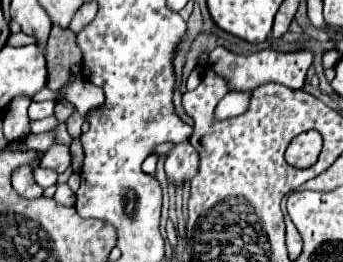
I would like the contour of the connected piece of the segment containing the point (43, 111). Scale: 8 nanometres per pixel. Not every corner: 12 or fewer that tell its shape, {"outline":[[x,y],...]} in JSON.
{"outline":[[31,102],[29,118],[53,116],[55,102]]}

